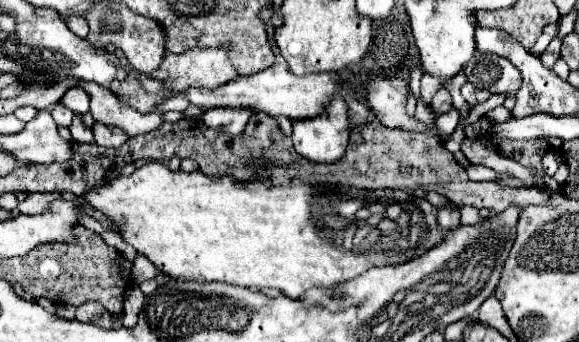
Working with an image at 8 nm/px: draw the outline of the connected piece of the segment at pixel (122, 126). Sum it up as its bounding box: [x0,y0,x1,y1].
[75,82,161,138]

